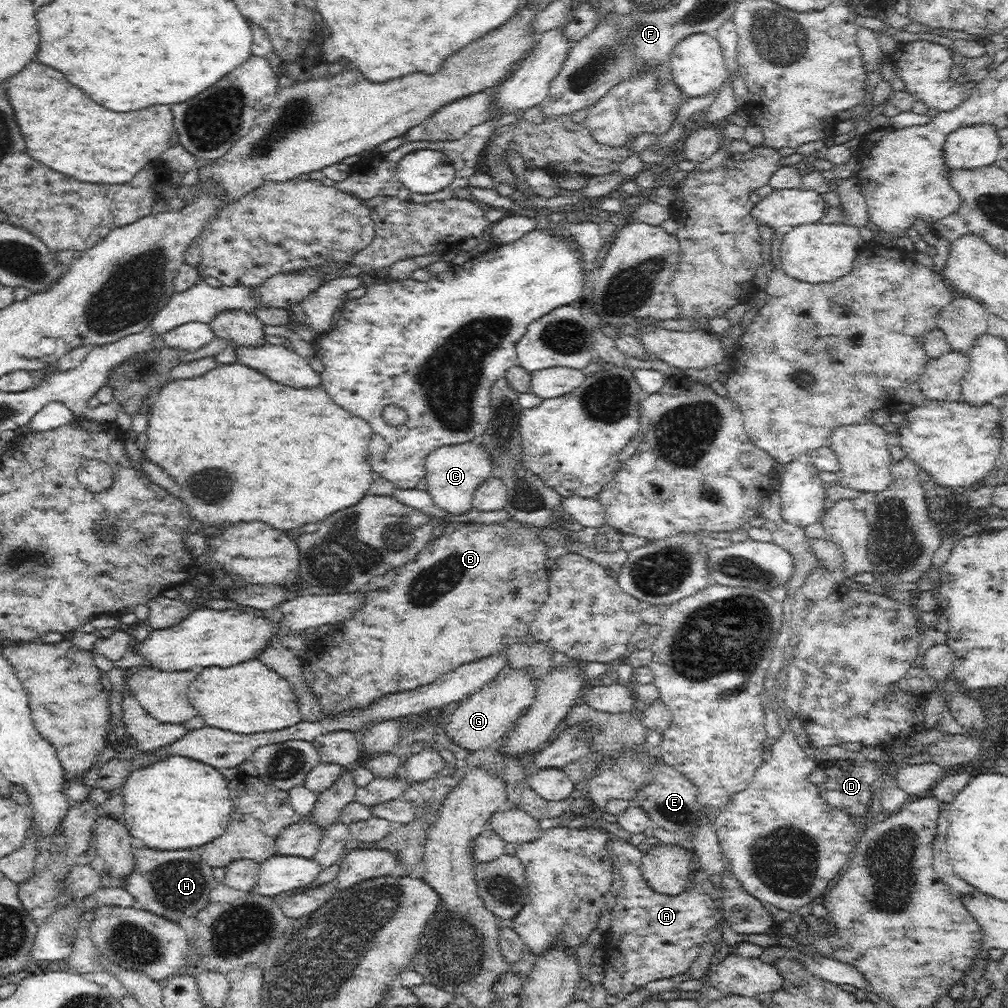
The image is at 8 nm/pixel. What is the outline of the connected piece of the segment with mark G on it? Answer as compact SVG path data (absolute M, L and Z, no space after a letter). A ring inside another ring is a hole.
M528 667L502 672L490 686L482 687L470 697L459 701L458 707L445 726L446 735L460 747L470 751L497 745L534 702L537 692L535 680Z

